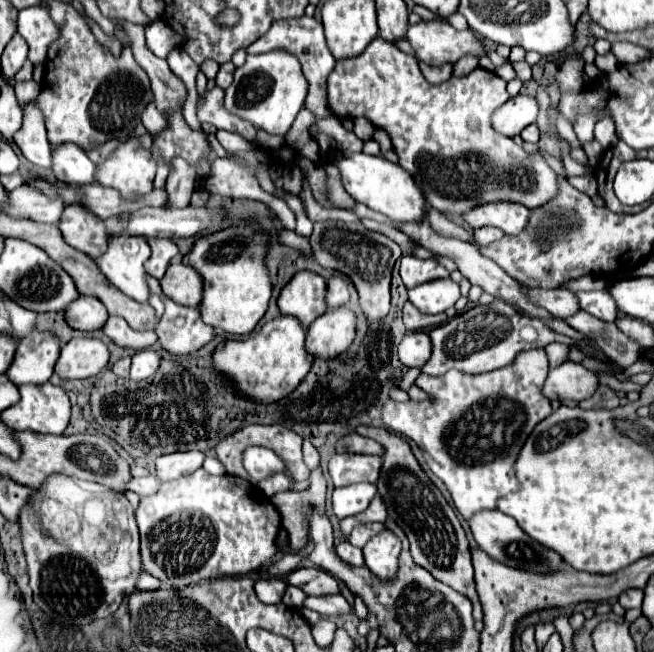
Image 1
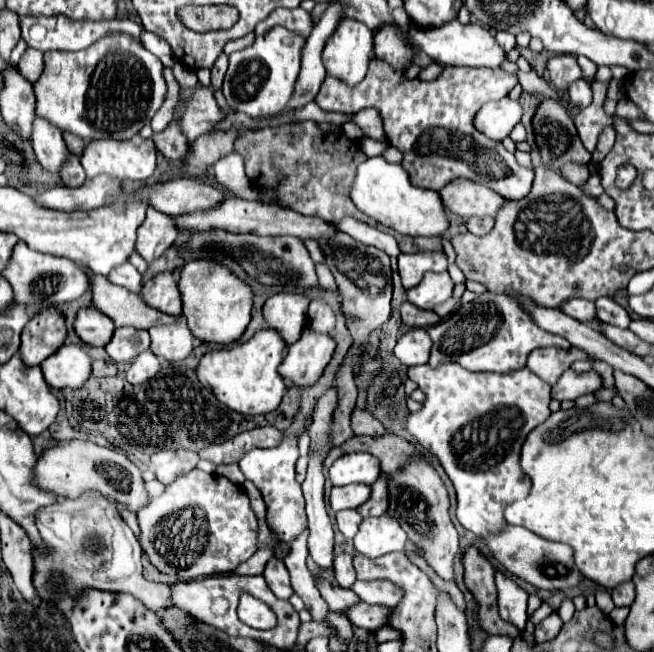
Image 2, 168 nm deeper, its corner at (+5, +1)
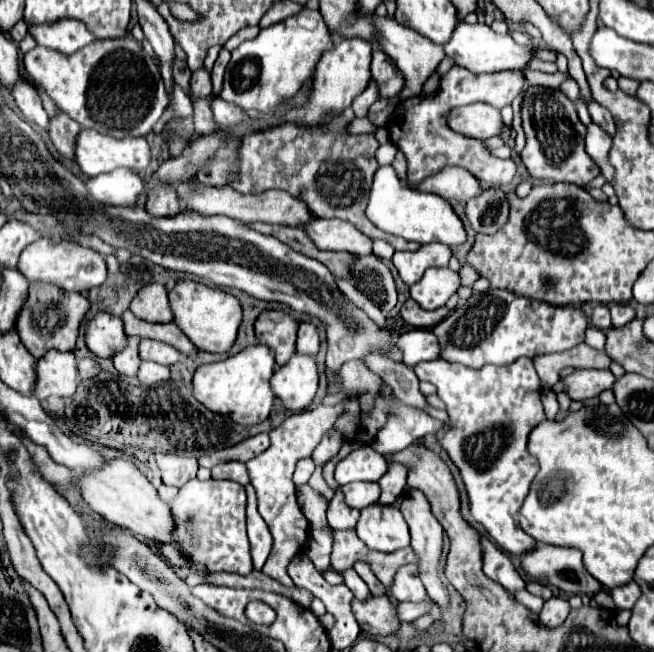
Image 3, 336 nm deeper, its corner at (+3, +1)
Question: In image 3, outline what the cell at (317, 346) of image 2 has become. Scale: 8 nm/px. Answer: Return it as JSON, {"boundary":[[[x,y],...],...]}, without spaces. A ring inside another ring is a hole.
{"boundary":[[[292,356],[288,364],[280,366],[270,380],[274,396],[290,414],[304,412],[318,390],[318,370],[310,356]]]}

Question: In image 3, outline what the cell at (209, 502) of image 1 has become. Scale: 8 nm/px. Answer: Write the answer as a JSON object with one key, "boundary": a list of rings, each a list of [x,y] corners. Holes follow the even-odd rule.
{"boundary":[[[190,480],[178,492],[178,496],[170,502],[170,510],[174,512],[174,520],[178,528],[174,530],[176,542],[186,556],[194,562],[202,562],[210,572],[234,572],[234,574],[250,574],[252,572],[252,556],[250,542],[246,536],[246,492],[244,486],[232,480]]]}

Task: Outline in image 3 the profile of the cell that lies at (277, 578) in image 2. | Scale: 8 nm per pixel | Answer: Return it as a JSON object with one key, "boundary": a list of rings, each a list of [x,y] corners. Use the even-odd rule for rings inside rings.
{"boundary":[[[342,402],[336,406],[320,404],[314,410],[306,410],[302,414],[288,416],[278,428],[270,430],[270,448],[266,452],[262,452],[260,456],[246,462],[248,474],[250,474],[250,484],[254,486],[256,498],[258,498],[258,512],[264,518],[264,522],[268,524],[272,538],[274,538],[272,552],[270,552],[262,572],[272,576],[274,580],[278,580],[280,584],[284,584],[288,588],[292,588],[294,582],[290,580],[286,566],[290,564],[290,560],[294,556],[304,552],[306,536],[308,536],[308,530],[306,530],[308,520],[302,514],[302,508],[296,498],[296,486],[292,482],[294,466],[300,458],[312,456],[312,450],[320,444],[322,436],[332,428],[332,424],[336,422],[340,412],[342,412]]]}

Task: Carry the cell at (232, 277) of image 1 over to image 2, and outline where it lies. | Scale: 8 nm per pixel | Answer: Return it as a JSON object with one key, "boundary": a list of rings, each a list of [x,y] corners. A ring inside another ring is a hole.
{"boundary":[[[210,258],[190,260],[182,268],[180,276],[180,292],[182,292],[182,314],[188,320],[188,328],[192,334],[202,342],[216,342],[216,344],[230,344],[236,342],[250,318],[252,318],[252,304],[254,304],[254,290],[248,282],[240,280],[228,266],[218,264]]]}

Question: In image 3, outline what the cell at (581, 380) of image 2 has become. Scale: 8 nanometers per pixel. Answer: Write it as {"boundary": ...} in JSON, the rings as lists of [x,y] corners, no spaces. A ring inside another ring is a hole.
{"boundary":[[[574,370],[566,378],[568,386],[568,396],[572,400],[586,400],[594,398],[600,392],[612,388],[614,384],[614,374],[610,370]]]}

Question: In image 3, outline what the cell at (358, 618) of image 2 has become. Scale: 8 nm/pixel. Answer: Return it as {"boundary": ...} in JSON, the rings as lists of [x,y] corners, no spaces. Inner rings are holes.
{"boundary":[[[426,598],[422,602],[400,602],[398,606],[398,616],[400,616],[400,622],[414,622],[416,618],[424,616],[430,612],[430,604],[432,600]]]}

